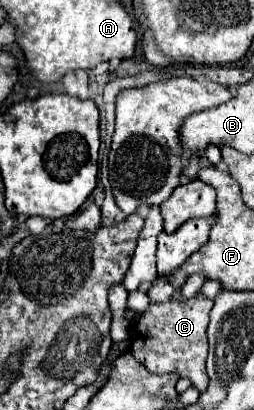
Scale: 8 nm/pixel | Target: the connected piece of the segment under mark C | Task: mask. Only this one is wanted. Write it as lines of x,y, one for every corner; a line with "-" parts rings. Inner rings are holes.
196,294
188,300
168,300
168,302
154,302
148,306
148,314
144,312
134,324
130,334
130,352
132,356
146,366
152,374
168,374
176,372
182,378
190,378
192,386
196,386
200,392
208,386
208,374
206,374
206,354
208,354
208,318
212,310
212,298
206,298
204,294

